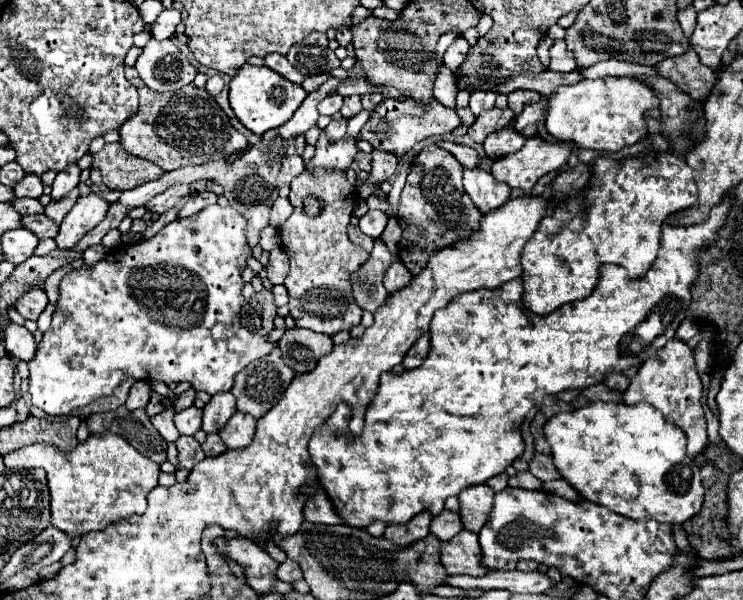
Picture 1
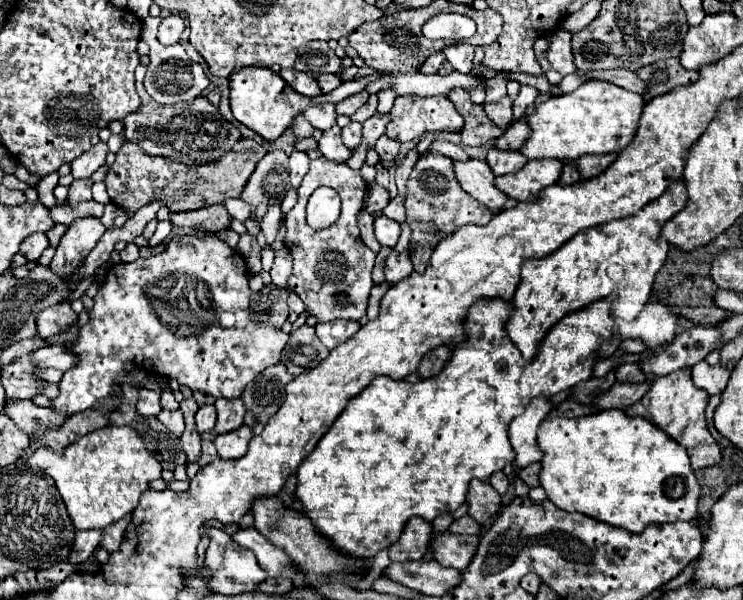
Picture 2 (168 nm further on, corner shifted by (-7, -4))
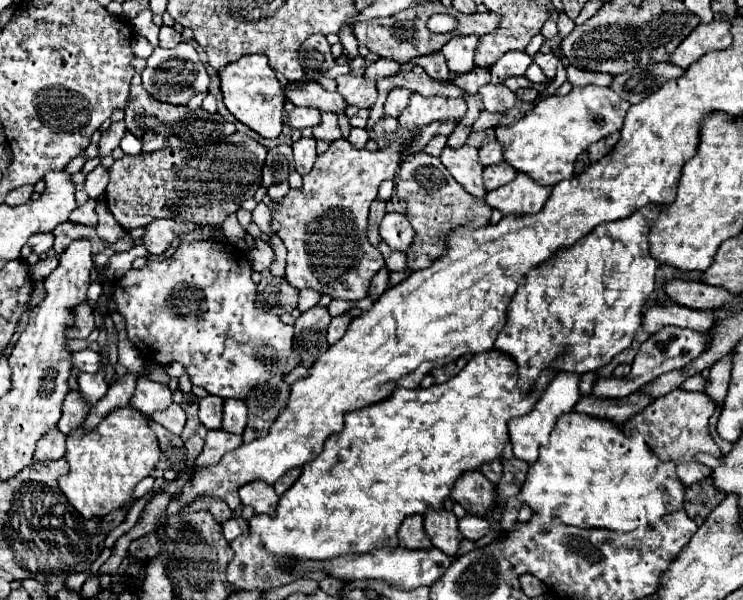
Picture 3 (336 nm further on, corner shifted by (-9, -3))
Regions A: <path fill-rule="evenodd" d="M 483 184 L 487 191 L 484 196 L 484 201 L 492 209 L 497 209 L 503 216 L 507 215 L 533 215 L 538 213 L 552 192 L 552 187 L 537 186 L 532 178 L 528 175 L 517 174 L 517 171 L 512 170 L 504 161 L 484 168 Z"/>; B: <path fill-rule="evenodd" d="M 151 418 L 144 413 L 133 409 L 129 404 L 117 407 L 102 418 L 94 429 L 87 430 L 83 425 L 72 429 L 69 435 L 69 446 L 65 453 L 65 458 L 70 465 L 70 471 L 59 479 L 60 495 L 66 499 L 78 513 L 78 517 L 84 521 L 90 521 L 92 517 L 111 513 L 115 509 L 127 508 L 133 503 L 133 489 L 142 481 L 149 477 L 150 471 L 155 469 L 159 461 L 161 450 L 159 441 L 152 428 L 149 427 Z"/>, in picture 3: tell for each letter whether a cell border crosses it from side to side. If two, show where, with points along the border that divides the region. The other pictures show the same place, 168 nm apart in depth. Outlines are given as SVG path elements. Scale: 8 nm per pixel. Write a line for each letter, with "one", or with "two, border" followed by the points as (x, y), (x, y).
A: two, border (517, 174), (510, 182), (497, 186), (487, 192)
B: one

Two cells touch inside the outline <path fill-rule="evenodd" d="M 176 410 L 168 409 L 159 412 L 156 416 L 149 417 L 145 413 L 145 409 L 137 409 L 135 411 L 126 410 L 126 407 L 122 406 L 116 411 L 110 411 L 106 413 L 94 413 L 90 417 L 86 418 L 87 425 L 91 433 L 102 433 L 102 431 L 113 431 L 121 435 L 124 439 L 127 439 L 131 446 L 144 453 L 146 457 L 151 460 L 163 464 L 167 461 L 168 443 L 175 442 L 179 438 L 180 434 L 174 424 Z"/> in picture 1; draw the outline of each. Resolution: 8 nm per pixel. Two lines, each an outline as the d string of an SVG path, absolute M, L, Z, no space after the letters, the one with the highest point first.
M122 406L116 411L94 413L85 420L91 433L113 431L127 439L137 451L144 453L146 457L151 458L159 465L167 461L165 452L167 452L168 442L153 427L145 409L129 411Z
M172 408L163 410L163 412L159 412L156 416L150 417L153 427L159 431L161 437L168 443L175 442L180 436L174 424L175 413L176 410Z

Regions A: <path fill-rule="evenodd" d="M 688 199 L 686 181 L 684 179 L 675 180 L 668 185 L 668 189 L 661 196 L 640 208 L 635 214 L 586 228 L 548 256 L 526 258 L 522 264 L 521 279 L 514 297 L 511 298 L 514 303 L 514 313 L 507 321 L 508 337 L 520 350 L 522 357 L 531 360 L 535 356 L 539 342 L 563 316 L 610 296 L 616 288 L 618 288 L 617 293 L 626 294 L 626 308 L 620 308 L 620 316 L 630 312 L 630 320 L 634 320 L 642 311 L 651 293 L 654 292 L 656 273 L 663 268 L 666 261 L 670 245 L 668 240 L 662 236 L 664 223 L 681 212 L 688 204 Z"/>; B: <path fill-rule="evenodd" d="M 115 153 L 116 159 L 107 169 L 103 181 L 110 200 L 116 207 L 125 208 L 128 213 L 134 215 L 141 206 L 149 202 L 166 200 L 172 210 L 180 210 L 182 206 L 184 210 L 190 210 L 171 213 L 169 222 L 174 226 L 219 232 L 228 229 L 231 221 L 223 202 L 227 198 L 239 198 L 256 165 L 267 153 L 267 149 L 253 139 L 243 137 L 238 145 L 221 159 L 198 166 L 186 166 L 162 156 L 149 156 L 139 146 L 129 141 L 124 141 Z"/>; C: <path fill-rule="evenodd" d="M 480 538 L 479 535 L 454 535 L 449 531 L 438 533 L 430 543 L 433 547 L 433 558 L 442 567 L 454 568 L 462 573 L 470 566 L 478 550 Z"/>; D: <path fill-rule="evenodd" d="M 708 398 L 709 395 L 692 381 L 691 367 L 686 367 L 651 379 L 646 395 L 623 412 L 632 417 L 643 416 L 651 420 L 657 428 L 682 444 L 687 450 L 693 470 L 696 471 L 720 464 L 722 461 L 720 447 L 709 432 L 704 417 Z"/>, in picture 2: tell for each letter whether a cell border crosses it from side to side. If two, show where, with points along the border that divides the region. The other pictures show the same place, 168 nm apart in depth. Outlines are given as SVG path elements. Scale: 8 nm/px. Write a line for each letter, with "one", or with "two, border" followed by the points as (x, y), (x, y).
A: one
B: two, border (222, 204), (214, 203), (190, 210)
C: one
D: one

